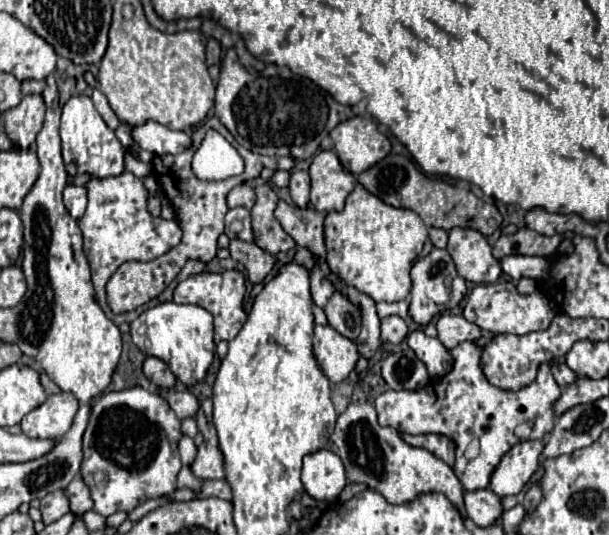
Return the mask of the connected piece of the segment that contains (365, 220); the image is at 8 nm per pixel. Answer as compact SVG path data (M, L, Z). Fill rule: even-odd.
M360 183L346 197L346 207L340 213L328 213L324 221L328 267L340 275L344 283L380 301L402 301L412 289L410 269L428 245L428 227L410 209L386 205Z

